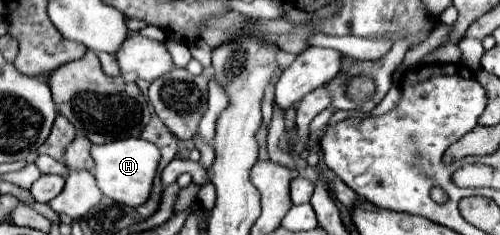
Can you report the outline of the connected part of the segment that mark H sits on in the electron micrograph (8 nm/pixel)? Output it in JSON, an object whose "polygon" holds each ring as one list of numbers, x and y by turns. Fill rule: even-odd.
{"polygon":[[135,137,117,139,103,145,91,145,91,157,95,161,93,175,103,195,129,207,137,207,145,203,145,199,151,193,151,183,153,183,157,163,159,163,159,149,153,143,135,139]]}

